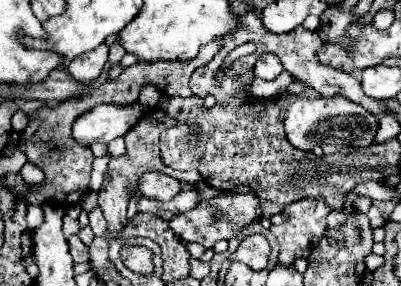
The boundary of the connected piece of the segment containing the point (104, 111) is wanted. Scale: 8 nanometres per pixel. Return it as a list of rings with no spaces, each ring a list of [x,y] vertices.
[[[134,103],[128,107],[120,105],[96,105],[90,109],[90,113],[82,113],[74,125],[72,125],[72,137],[78,145],[90,147],[92,143],[110,143],[112,139],[124,135],[130,131],[140,117],[144,115],[144,109]]]

